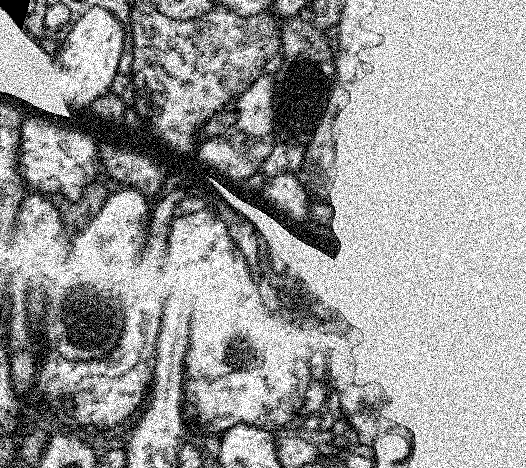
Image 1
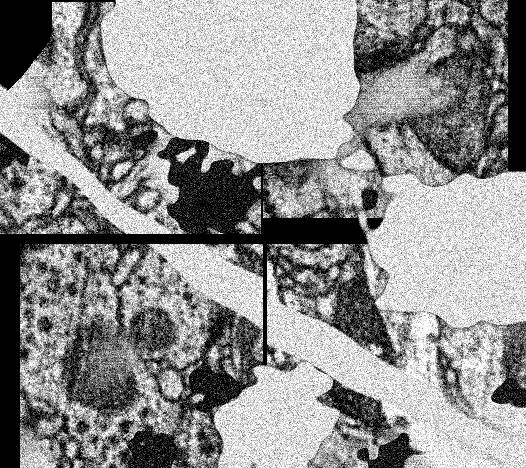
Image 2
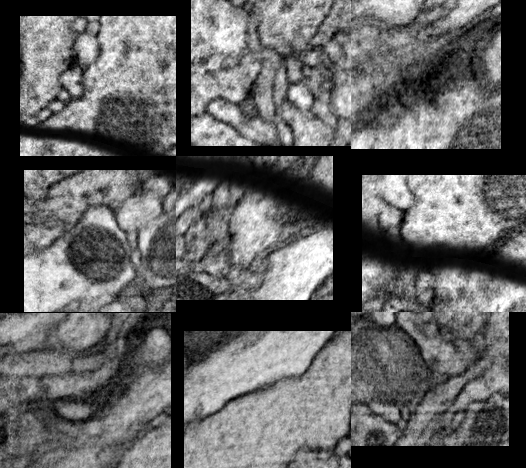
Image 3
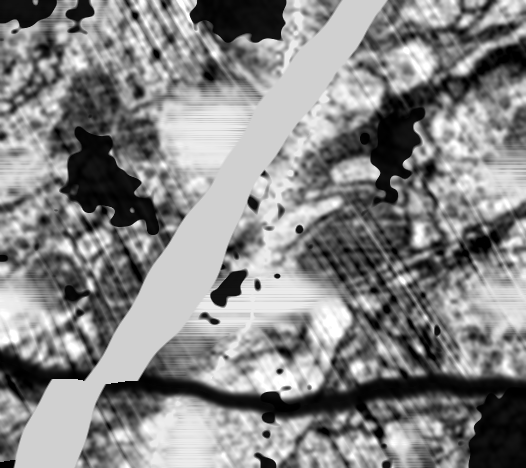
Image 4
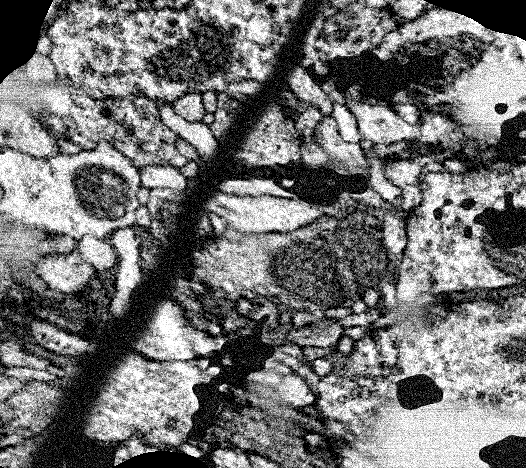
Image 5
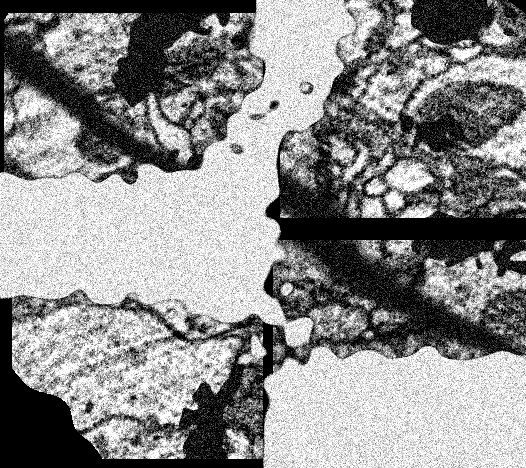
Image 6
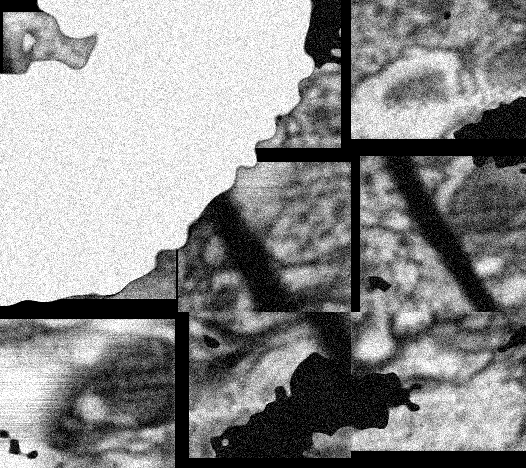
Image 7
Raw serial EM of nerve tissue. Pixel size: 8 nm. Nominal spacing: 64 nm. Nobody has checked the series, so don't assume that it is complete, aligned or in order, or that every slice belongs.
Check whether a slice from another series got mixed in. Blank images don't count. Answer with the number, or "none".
1

